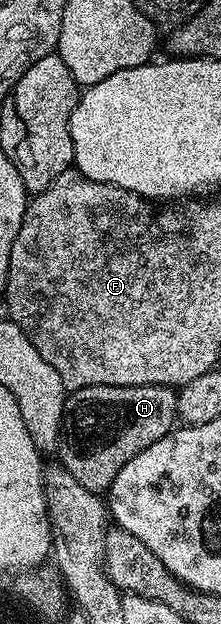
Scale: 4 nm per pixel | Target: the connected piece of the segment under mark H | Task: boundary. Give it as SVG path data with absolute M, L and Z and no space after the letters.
M86 385L84 389L69 391L65 398L64 413L61 418L59 463L67 472L74 474L74 478L78 478L78 482L86 490L97 494L107 493L118 470L122 470L122 466L130 462L134 454L142 454L146 446L154 446L158 438L173 431L178 420L176 394L175 387L166 385L122 386L121 388L116 385Z

